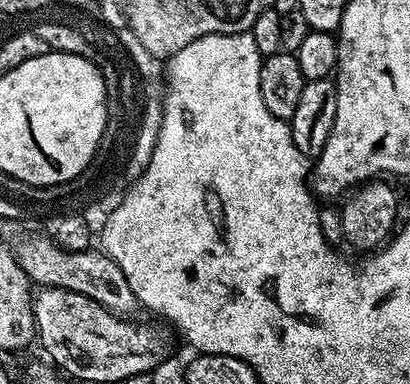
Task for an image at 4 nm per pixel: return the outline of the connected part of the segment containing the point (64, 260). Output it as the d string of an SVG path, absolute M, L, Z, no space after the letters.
M47 237L28 239L18 247L18 258L21 269L28 274L29 280L37 288L57 287L70 289L74 293L82 293L98 305L102 305L110 313L121 317L135 316L141 305L134 297L134 289L130 289L130 281L126 281L126 273L118 269L118 265L103 250L67 251Z

